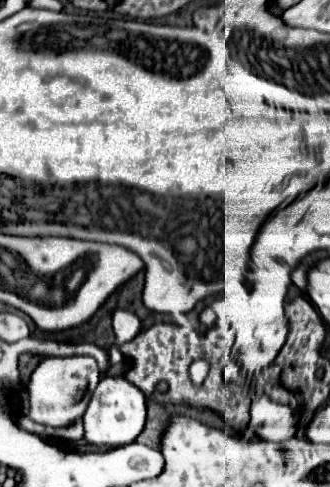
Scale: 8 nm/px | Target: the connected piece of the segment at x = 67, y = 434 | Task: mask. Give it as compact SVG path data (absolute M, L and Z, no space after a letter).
M17 416L17 424L19 424L21 428L25 428L25 430L37 434L37 436L43 436L43 438L56 437L66 440L78 440L84 435L82 419L77 420L77 422L67 427L52 428L41 426L41 424L33 424L29 418L21 418L21 416Z

